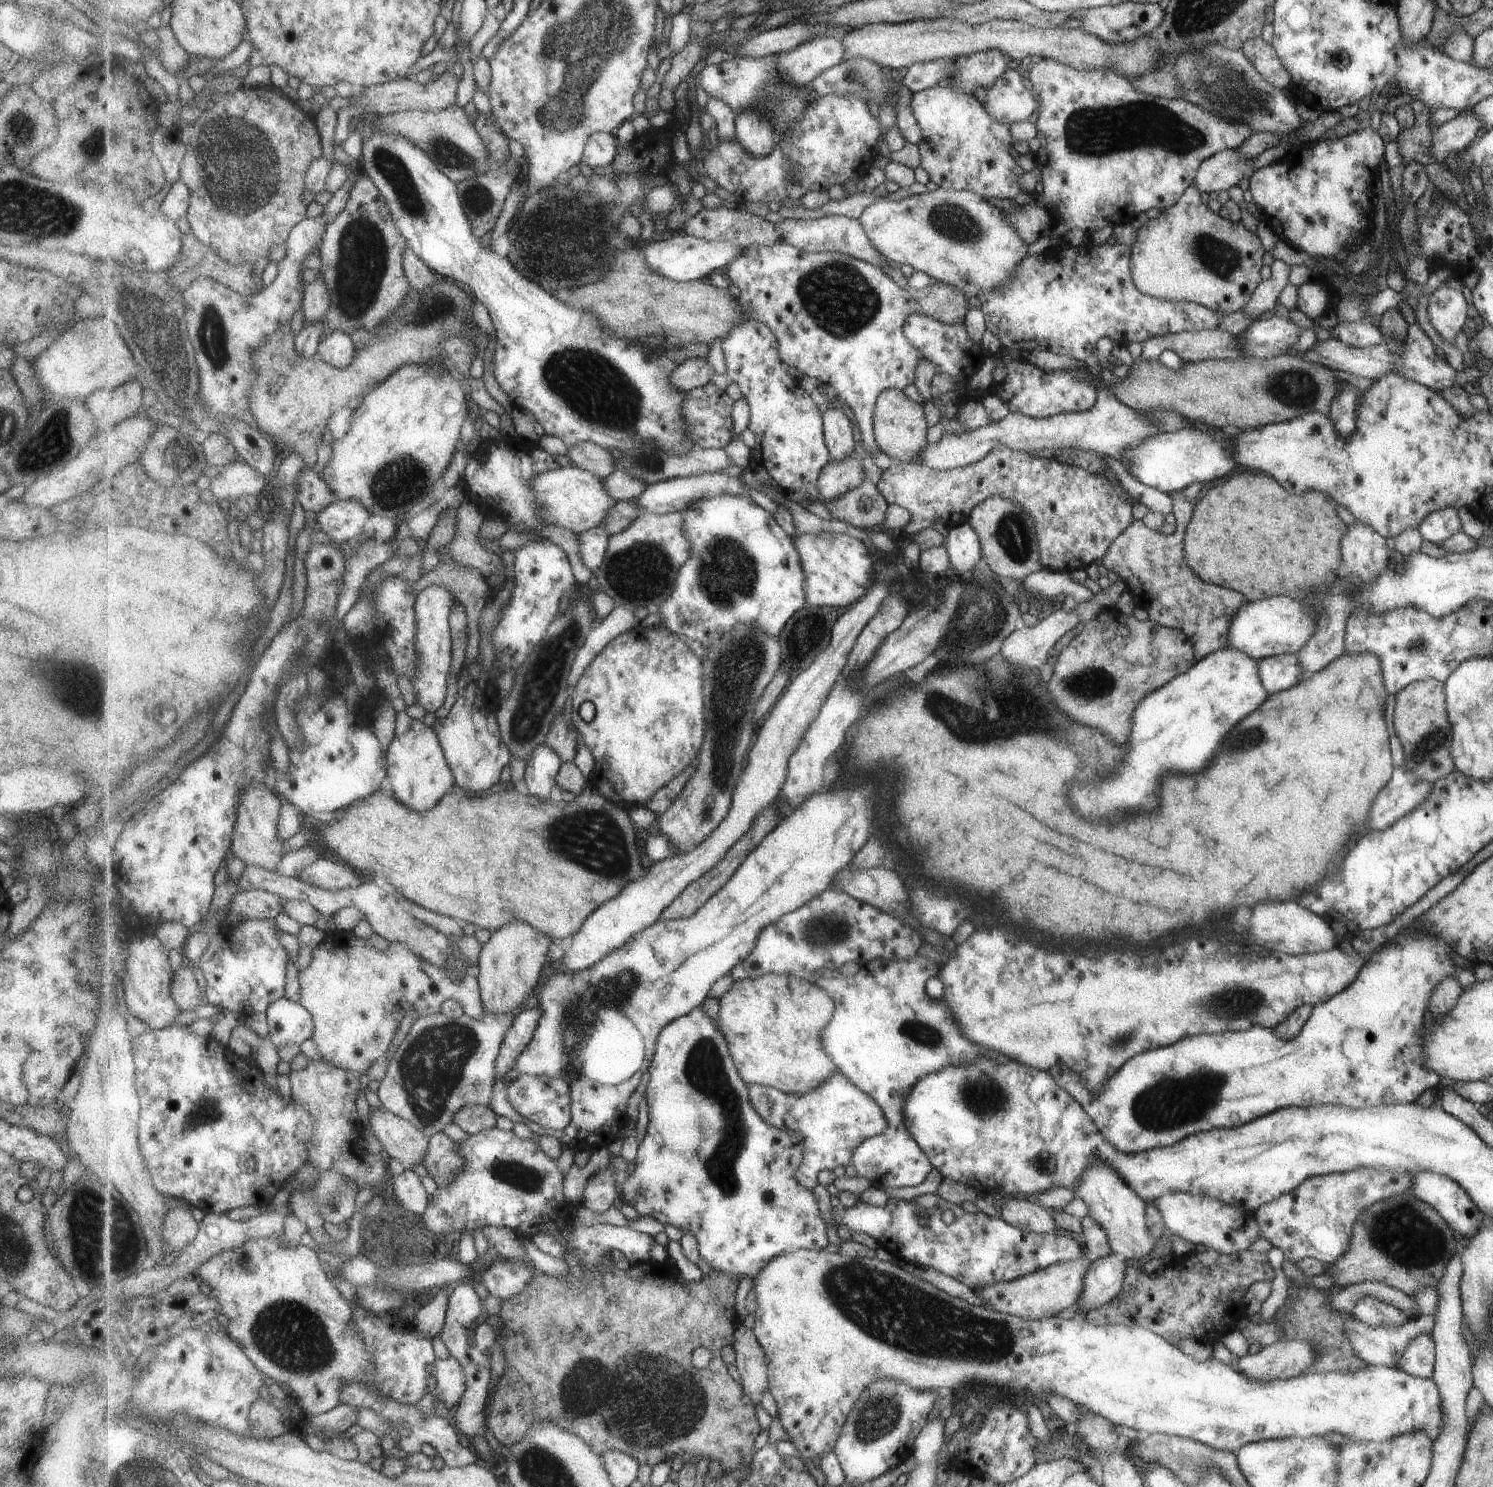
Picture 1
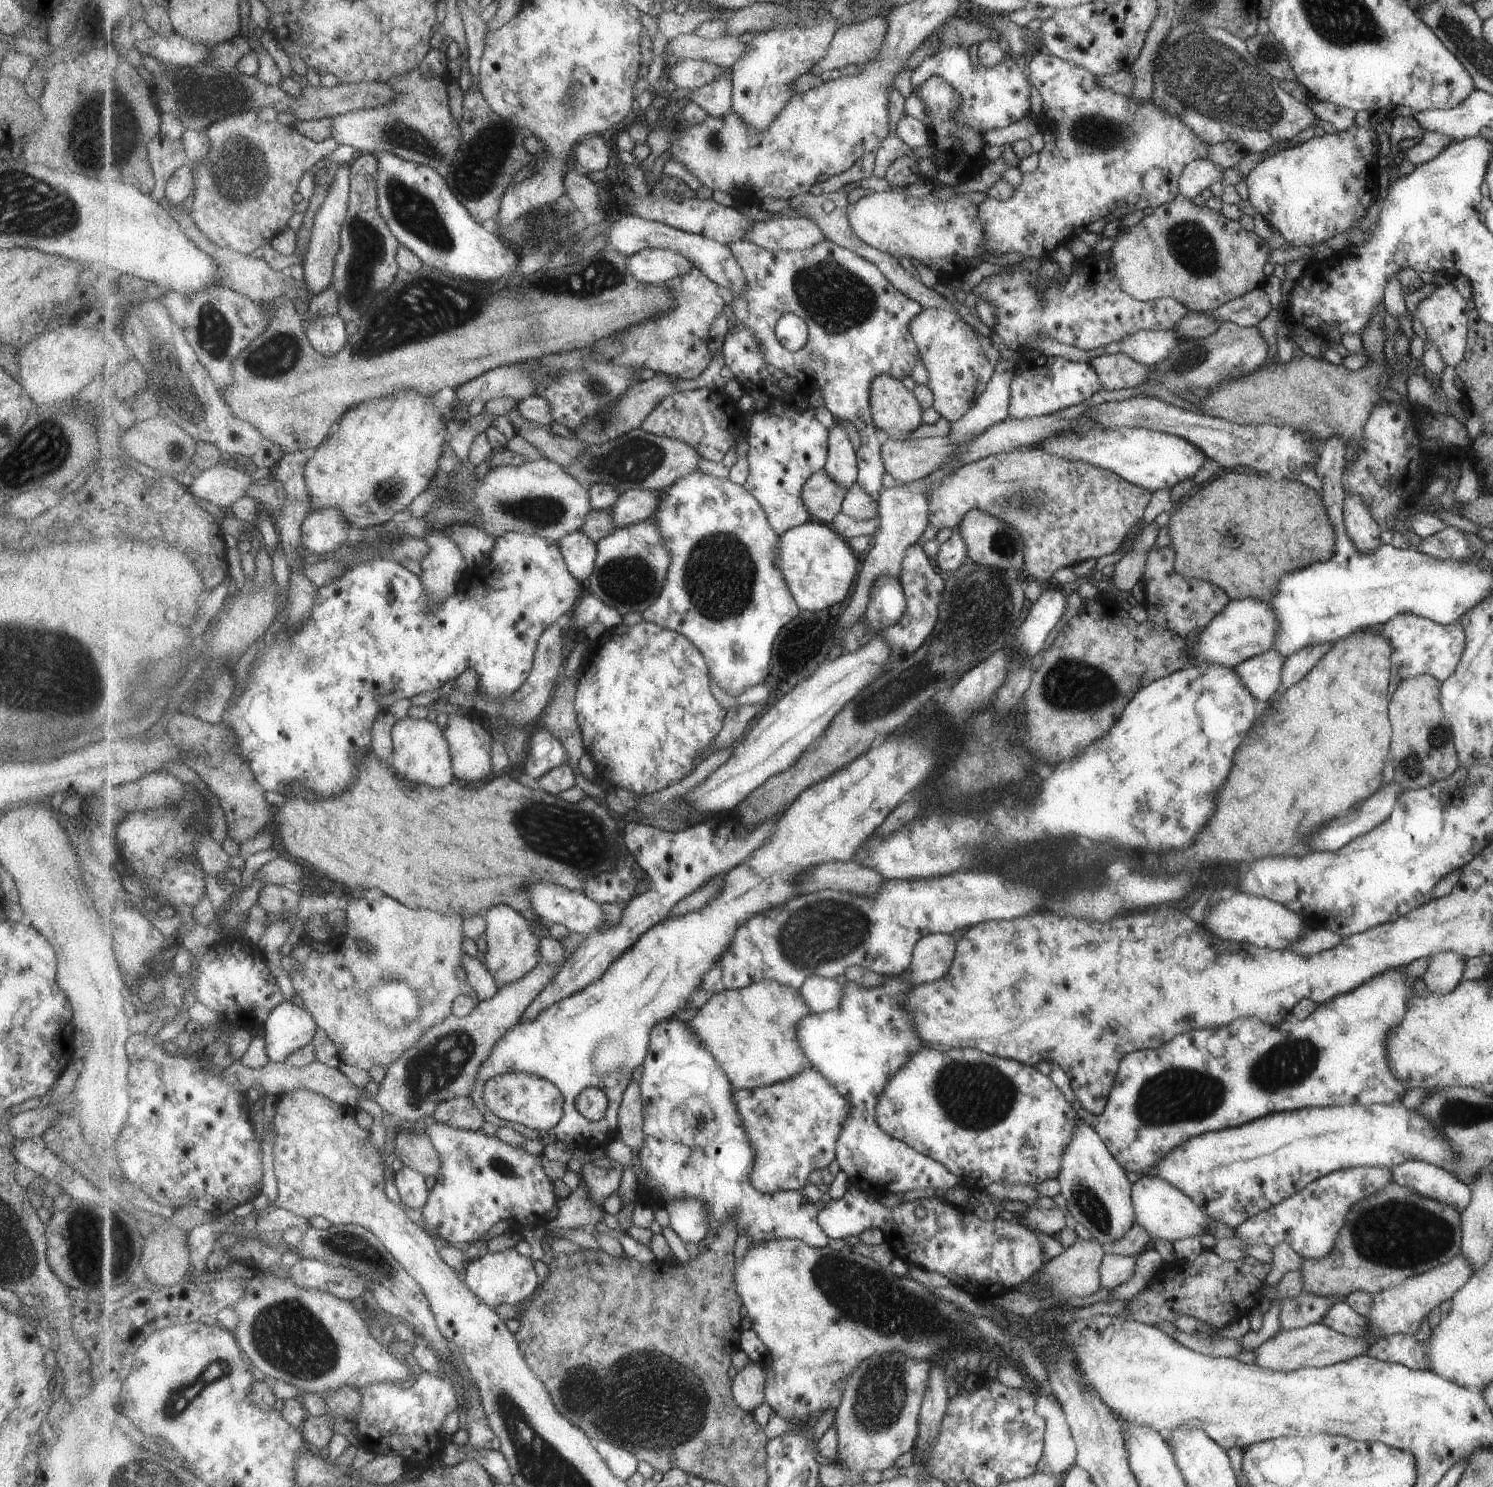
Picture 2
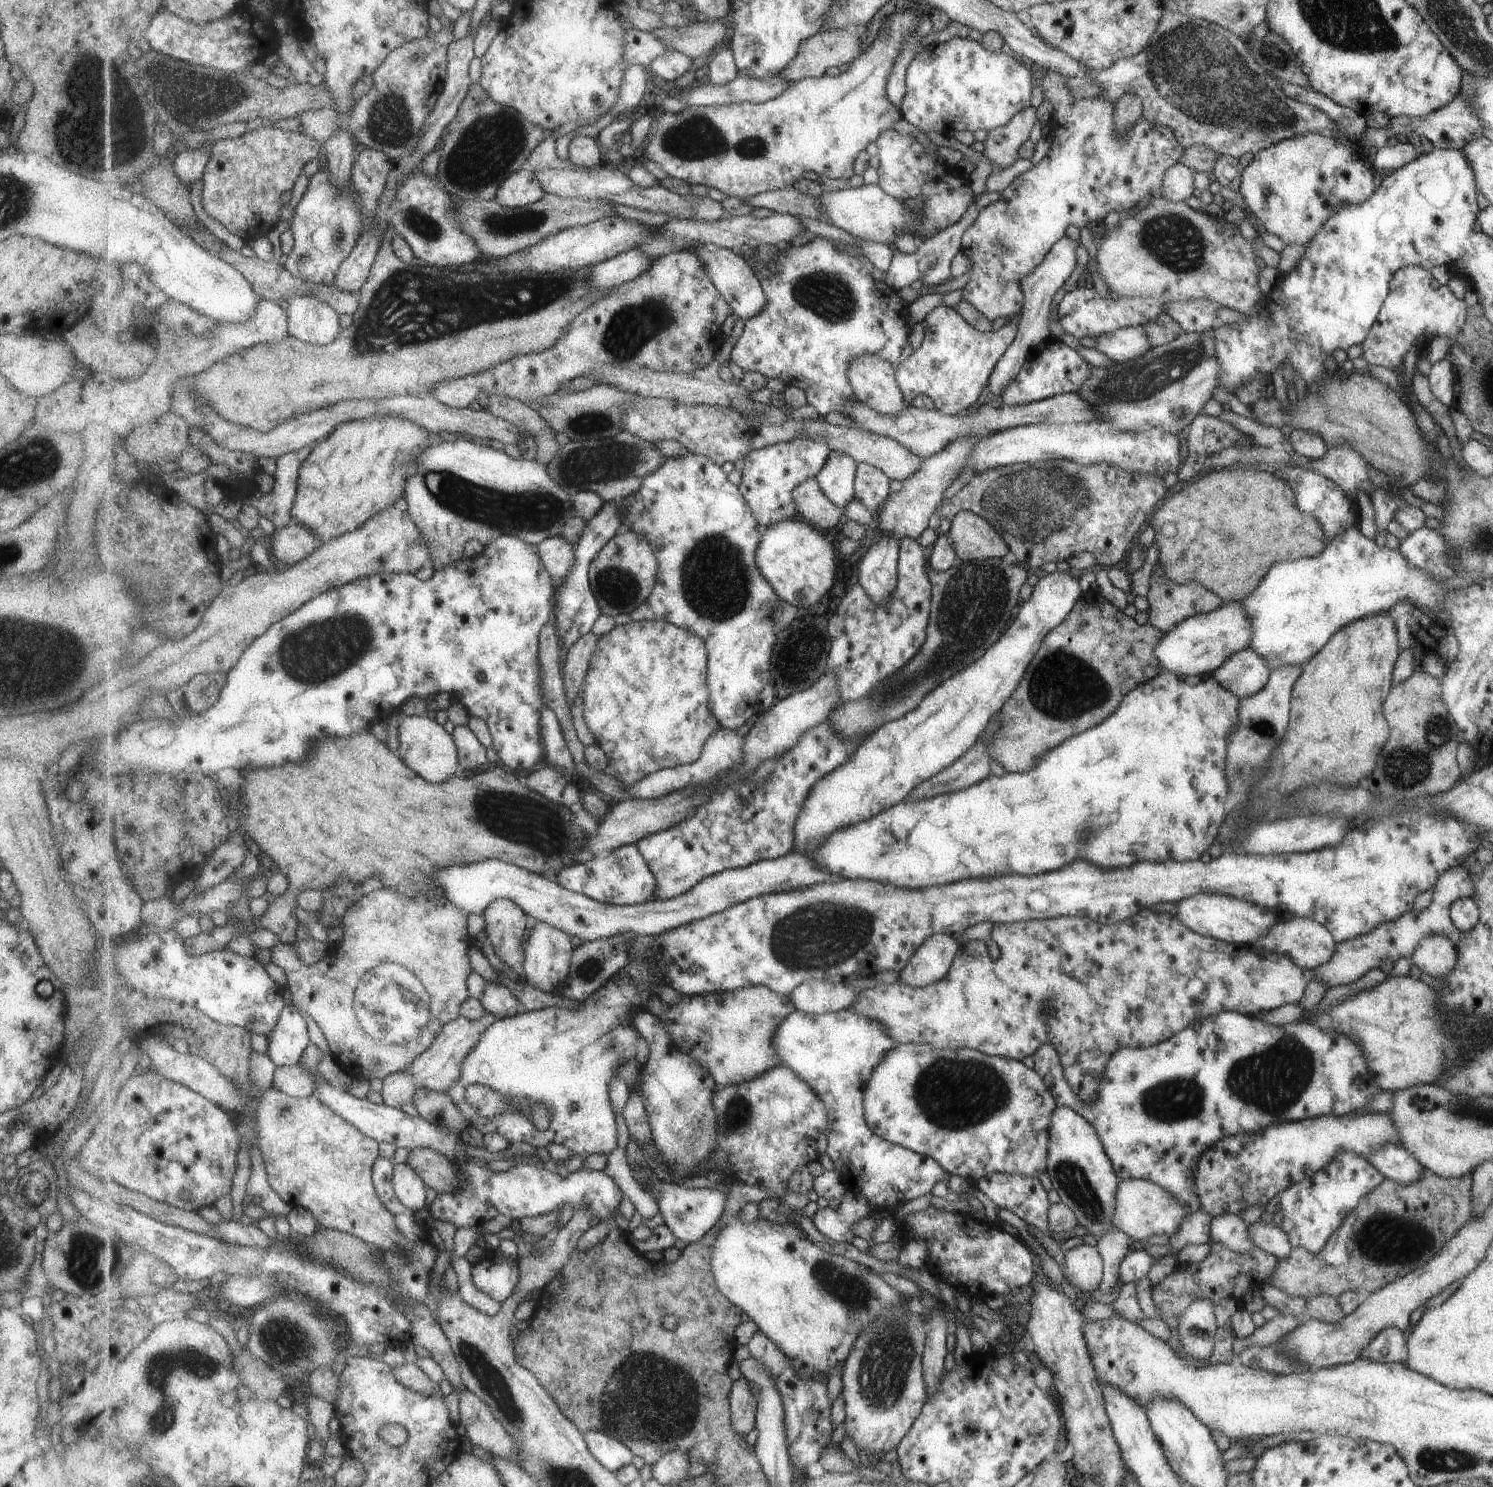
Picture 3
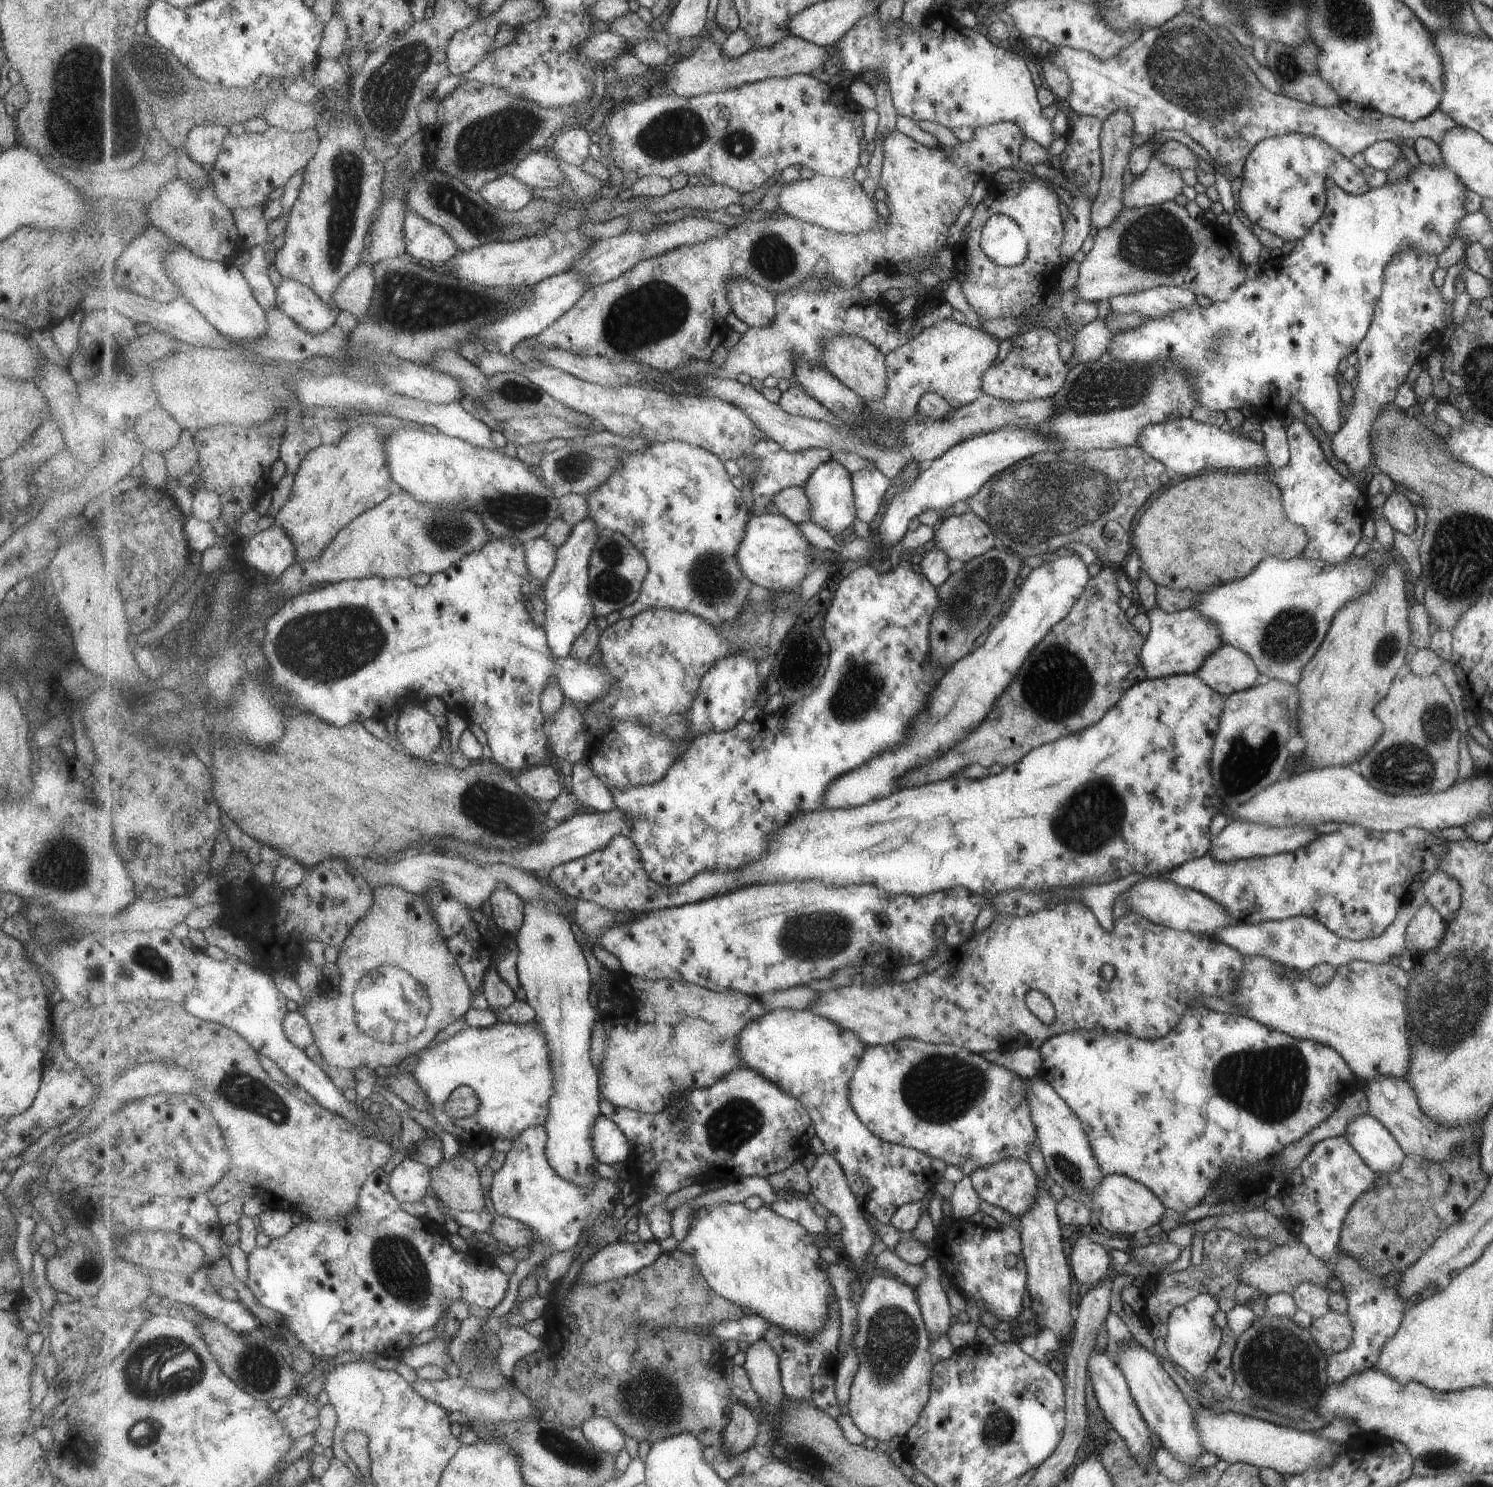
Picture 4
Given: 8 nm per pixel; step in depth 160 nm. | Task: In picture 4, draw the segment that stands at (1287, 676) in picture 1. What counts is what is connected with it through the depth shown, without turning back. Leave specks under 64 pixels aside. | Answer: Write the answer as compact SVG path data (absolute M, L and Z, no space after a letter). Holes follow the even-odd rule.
M1227 644L1207 656L1207 660L1194 673L1224 697L1253 687L1261 676L1247 653Z

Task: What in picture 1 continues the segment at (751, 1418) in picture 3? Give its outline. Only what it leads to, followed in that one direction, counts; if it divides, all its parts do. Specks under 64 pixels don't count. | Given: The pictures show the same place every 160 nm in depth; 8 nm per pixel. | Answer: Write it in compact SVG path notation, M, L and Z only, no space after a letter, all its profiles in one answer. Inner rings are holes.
M739 1322L735 1331L736 1368L739 1370L742 1385L747 1395L760 1404L765 1390L770 1388L768 1360L763 1344L759 1342L753 1329Z

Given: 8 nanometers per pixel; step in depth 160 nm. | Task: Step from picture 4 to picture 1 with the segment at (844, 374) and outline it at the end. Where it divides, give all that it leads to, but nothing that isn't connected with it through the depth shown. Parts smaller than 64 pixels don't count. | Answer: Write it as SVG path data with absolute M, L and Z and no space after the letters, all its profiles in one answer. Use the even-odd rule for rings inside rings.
M897 388L887 389L879 395L874 419L874 429L880 450L894 462L917 463L922 449L927 444L925 440L927 424L925 423L923 406L912 401Z

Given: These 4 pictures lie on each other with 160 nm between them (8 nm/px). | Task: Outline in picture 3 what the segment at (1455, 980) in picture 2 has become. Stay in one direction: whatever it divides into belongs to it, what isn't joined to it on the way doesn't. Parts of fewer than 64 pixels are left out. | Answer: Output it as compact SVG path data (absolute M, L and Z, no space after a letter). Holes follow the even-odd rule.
M1429 935L1415 947L1410 958L1421 972L1441 979L1454 967L1455 945L1447 937Z

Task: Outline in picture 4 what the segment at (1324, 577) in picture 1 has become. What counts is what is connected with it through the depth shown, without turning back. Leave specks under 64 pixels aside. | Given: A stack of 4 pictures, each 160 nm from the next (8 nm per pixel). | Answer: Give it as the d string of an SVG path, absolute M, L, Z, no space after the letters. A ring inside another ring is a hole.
M1221 469L1209 474L1194 475L1177 482L1151 501L1135 525L1134 545L1140 558L1140 570L1159 586L1170 589L1191 589L1199 594L1249 574L1257 562L1267 556L1278 559L1301 557L1308 543L1306 530L1292 523L1281 504L1281 492L1271 476L1259 472L1227 472Z

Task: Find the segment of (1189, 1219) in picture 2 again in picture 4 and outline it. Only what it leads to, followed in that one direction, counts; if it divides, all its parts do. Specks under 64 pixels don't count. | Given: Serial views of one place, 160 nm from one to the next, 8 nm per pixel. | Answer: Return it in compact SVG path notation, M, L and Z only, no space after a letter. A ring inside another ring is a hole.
M1110 1174L1102 1177L1094 1189L1094 1196L1090 1204L1095 1221L1113 1234L1135 1234L1137 1230L1146 1230L1150 1226L1159 1224L1163 1220L1167 1208L1145 1185L1131 1177Z

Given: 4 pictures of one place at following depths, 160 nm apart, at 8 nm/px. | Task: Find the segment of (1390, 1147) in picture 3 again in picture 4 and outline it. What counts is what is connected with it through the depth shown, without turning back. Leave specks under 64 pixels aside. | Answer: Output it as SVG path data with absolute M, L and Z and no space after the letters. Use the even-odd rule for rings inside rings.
M1369 1114L1355 1117L1343 1135L1374 1173L1394 1173L1405 1153L1390 1131Z

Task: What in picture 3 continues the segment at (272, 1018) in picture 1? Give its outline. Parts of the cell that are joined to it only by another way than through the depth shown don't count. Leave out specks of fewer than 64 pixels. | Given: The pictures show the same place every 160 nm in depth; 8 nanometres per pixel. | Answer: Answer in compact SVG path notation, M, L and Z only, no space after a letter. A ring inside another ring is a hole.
M291 1004L283 1008L269 1042L268 1054L278 1067L300 1064L299 1058L311 1040L307 1020L297 1006Z

